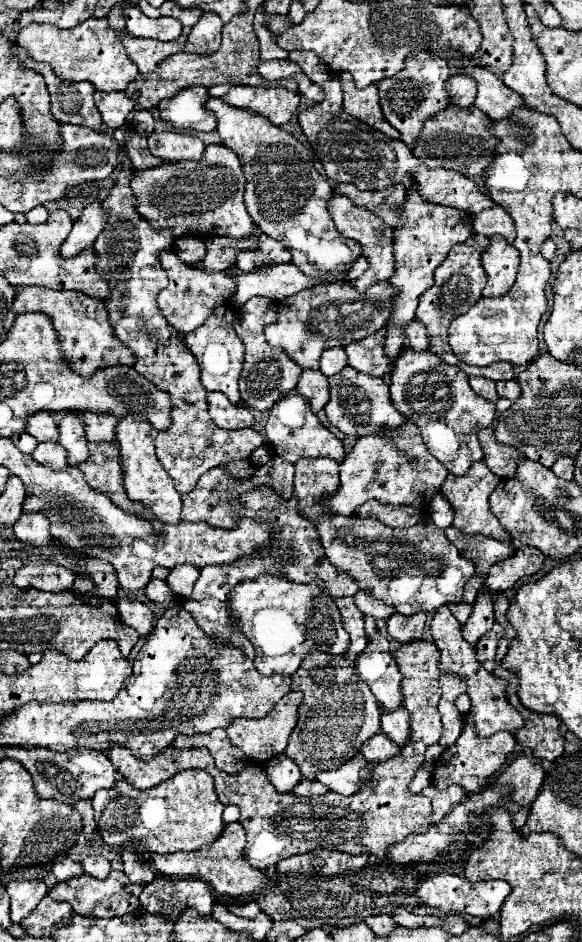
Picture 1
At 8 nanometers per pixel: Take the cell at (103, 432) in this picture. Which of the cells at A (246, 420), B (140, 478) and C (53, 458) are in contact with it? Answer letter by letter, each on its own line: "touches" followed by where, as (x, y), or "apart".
A: apart
B: touches (115, 430)
C: apart

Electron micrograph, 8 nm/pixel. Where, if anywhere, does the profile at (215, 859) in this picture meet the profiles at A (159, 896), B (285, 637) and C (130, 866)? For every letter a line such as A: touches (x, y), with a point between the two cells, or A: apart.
A: touches (186, 877)
B: apart
C: touches (151, 867)

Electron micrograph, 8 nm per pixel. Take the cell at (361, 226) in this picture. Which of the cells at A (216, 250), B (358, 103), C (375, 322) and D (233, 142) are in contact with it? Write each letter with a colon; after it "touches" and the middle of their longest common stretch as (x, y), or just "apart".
A: apart
B: apart
C: touches (369, 287)
D: touches (339, 230)

